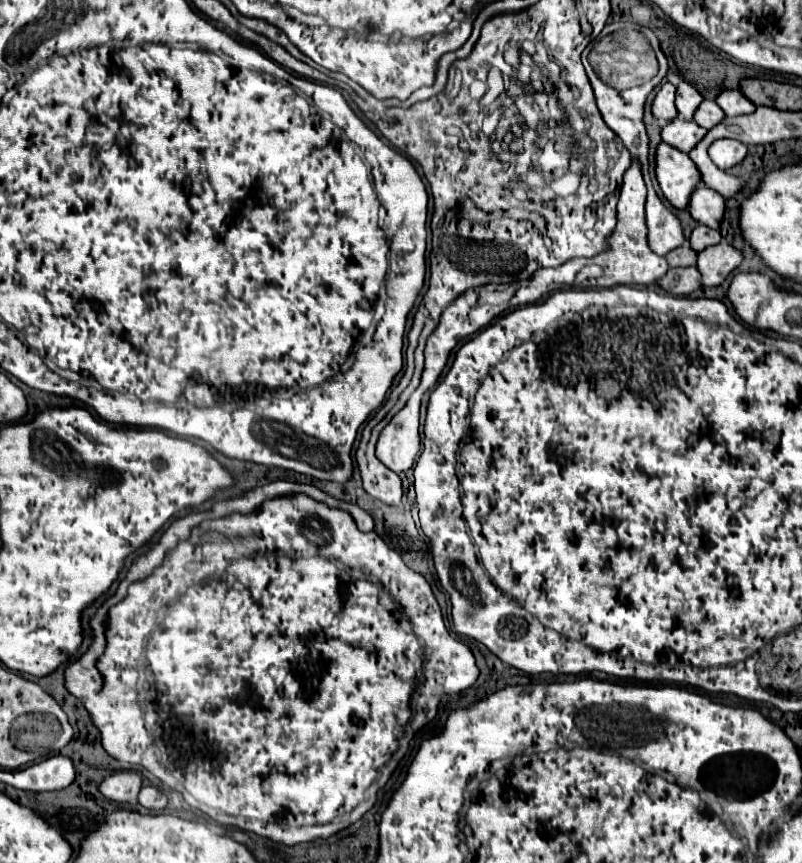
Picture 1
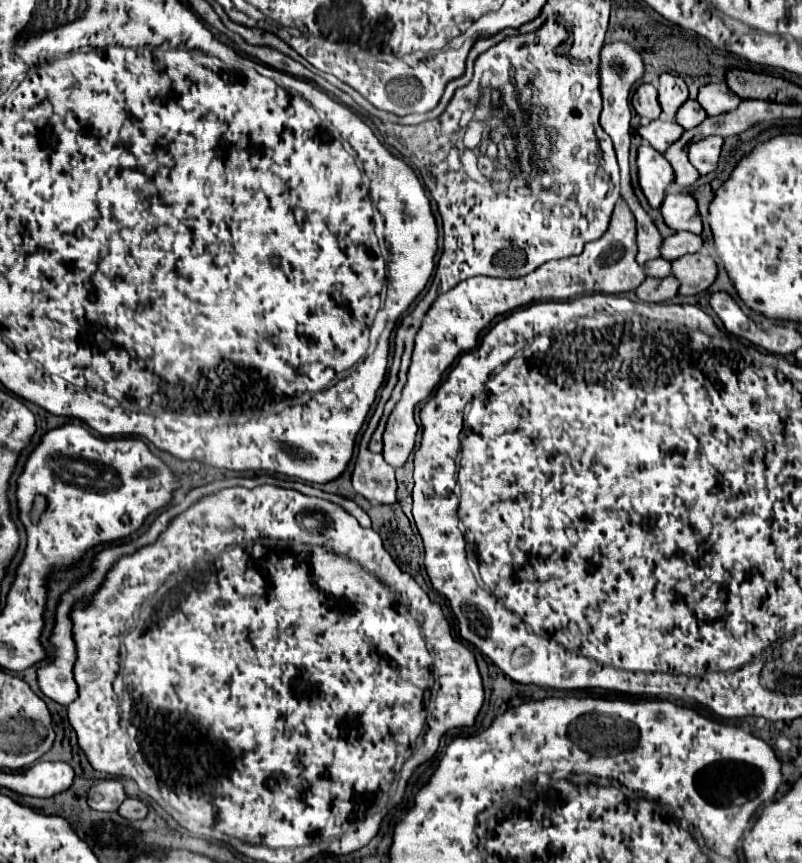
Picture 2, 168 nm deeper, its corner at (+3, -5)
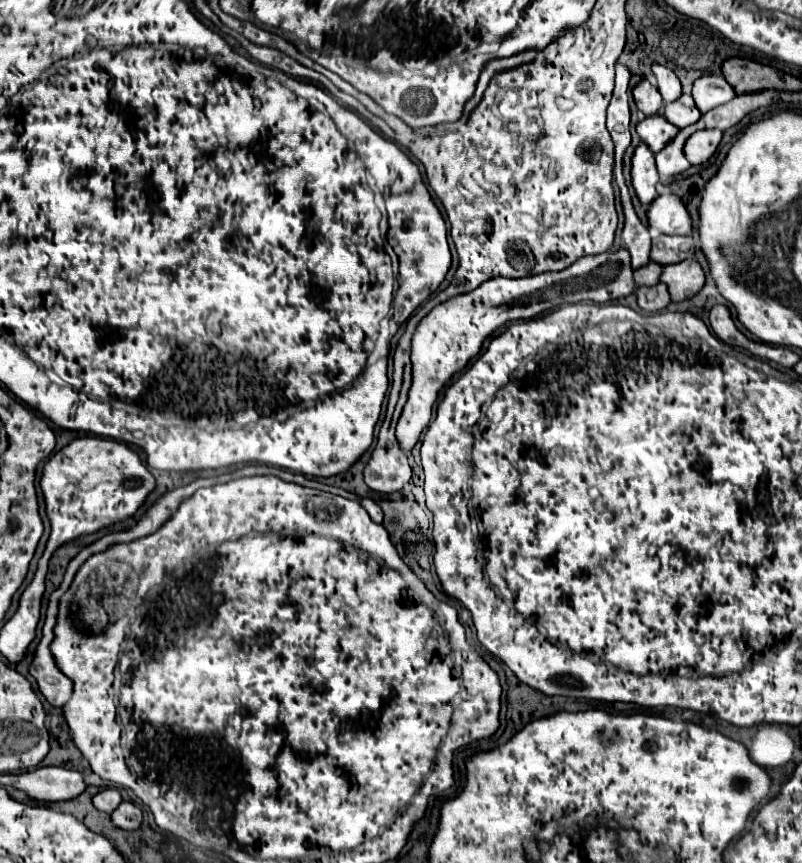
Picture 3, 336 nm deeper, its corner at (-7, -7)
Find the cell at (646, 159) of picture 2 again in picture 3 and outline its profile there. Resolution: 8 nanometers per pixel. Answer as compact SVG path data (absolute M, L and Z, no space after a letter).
M642 142L632 156L632 184L636 188L636 194L644 206L650 206L658 192L656 184L660 182L660 174L656 168L654 152Z

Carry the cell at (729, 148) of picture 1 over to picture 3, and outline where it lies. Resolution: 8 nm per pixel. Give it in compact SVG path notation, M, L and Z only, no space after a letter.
M700 130L696 134L692 134L684 146L684 152L686 152L686 158L694 164L694 166L700 166L700 164L706 164L714 154L716 154L716 148L722 140L722 132L720 130Z

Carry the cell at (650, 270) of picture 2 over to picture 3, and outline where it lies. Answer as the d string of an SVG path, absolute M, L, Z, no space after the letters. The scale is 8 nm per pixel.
M650 262L648 266L642 266L636 270L636 284L638 286L654 286L660 282L662 266L656 262Z

